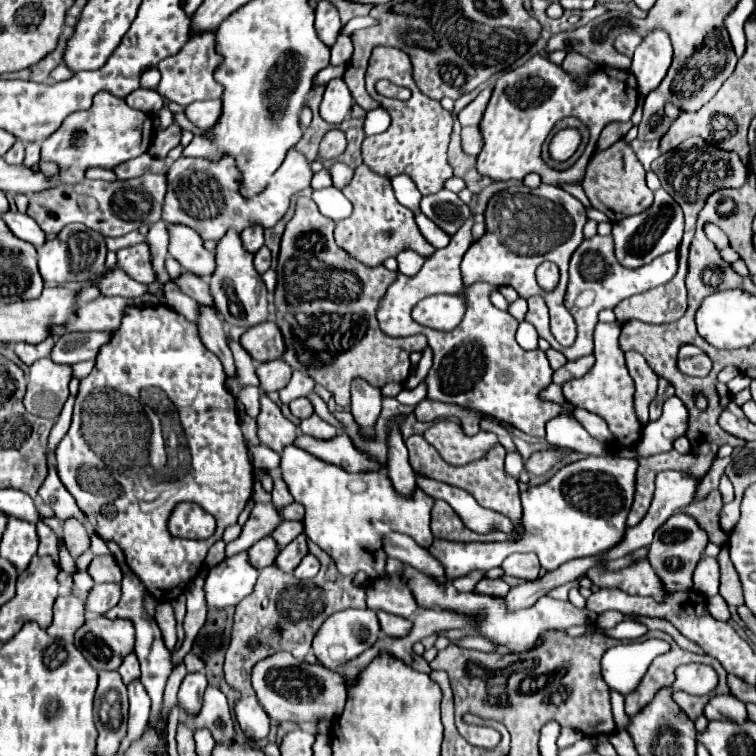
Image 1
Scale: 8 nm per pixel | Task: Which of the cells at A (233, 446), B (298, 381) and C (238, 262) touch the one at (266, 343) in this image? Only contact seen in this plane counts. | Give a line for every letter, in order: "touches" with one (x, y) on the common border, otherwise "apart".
A: apart
B: apart
C: touches (257, 324)

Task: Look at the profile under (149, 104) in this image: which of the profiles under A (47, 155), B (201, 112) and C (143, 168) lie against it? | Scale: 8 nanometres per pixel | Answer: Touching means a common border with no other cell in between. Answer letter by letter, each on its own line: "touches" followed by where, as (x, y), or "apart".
A: touches (136, 109)
B: apart
C: apart

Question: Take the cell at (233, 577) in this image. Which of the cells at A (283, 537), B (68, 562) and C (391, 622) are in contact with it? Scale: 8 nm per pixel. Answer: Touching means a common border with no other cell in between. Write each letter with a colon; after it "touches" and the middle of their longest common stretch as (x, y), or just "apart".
A: apart
B: apart
C: apart

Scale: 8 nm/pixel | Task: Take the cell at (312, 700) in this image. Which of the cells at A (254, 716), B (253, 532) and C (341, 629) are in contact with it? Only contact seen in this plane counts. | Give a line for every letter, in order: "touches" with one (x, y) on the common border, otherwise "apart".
A: touches (261, 706)
B: apart
C: touches (327, 667)

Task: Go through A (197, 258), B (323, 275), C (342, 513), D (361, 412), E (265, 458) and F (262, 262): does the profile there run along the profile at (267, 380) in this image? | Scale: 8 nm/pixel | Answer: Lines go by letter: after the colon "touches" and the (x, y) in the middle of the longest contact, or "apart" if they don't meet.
A: apart
B: touches (287, 363)
C: apart
D: apart
E: apart
F: apart

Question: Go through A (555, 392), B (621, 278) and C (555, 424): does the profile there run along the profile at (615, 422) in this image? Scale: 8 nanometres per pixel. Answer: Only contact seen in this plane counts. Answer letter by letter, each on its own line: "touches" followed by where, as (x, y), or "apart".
A: touches (562, 392)
B: touches (593, 338)
C: touches (571, 403)

